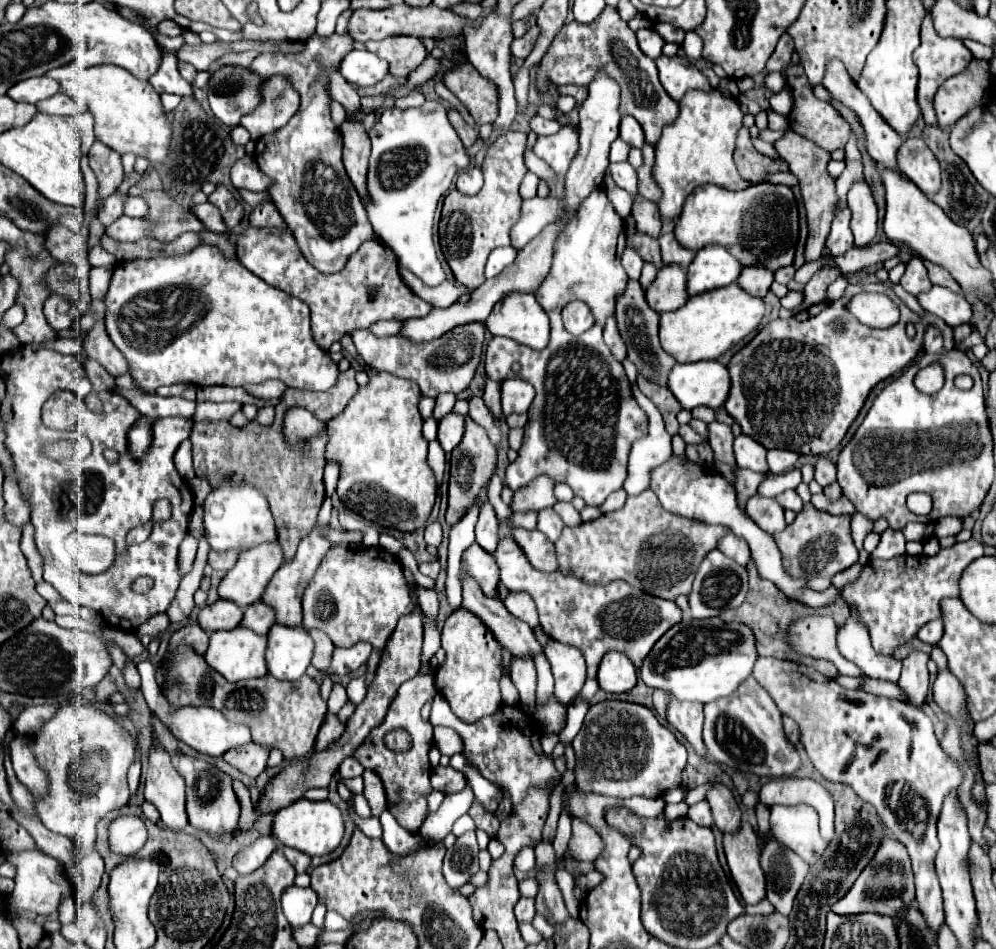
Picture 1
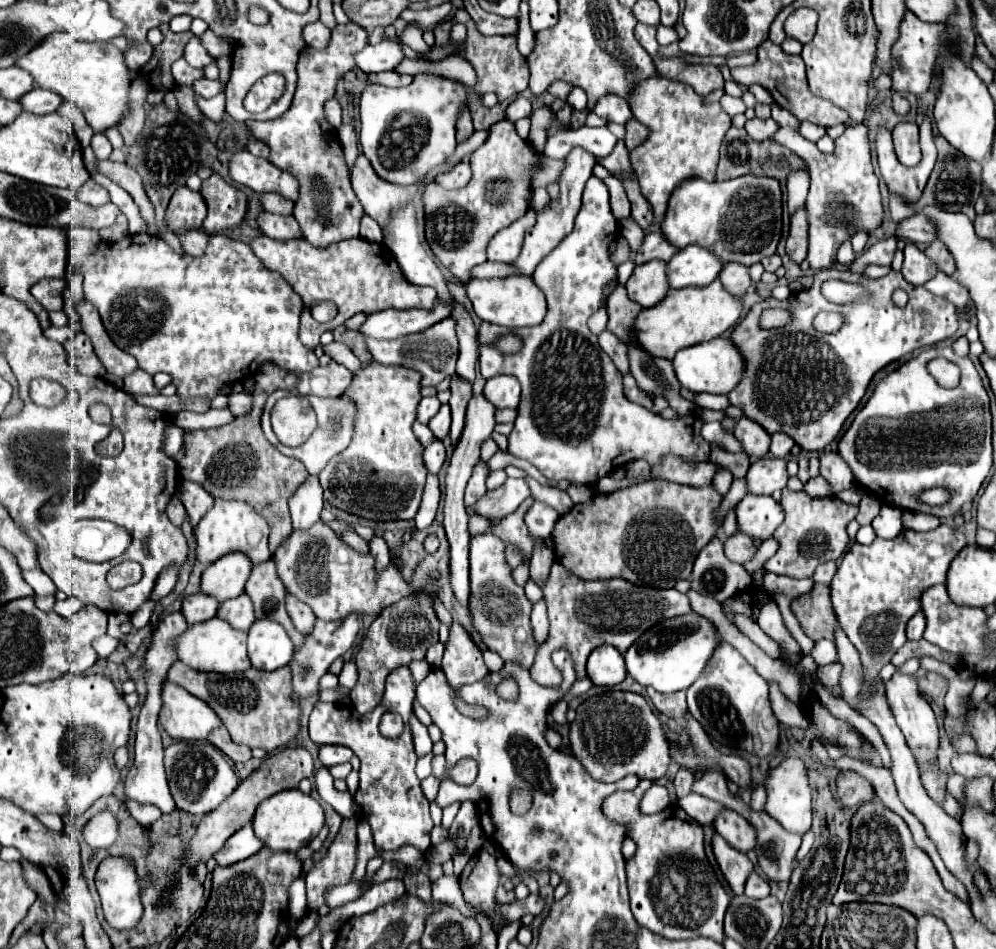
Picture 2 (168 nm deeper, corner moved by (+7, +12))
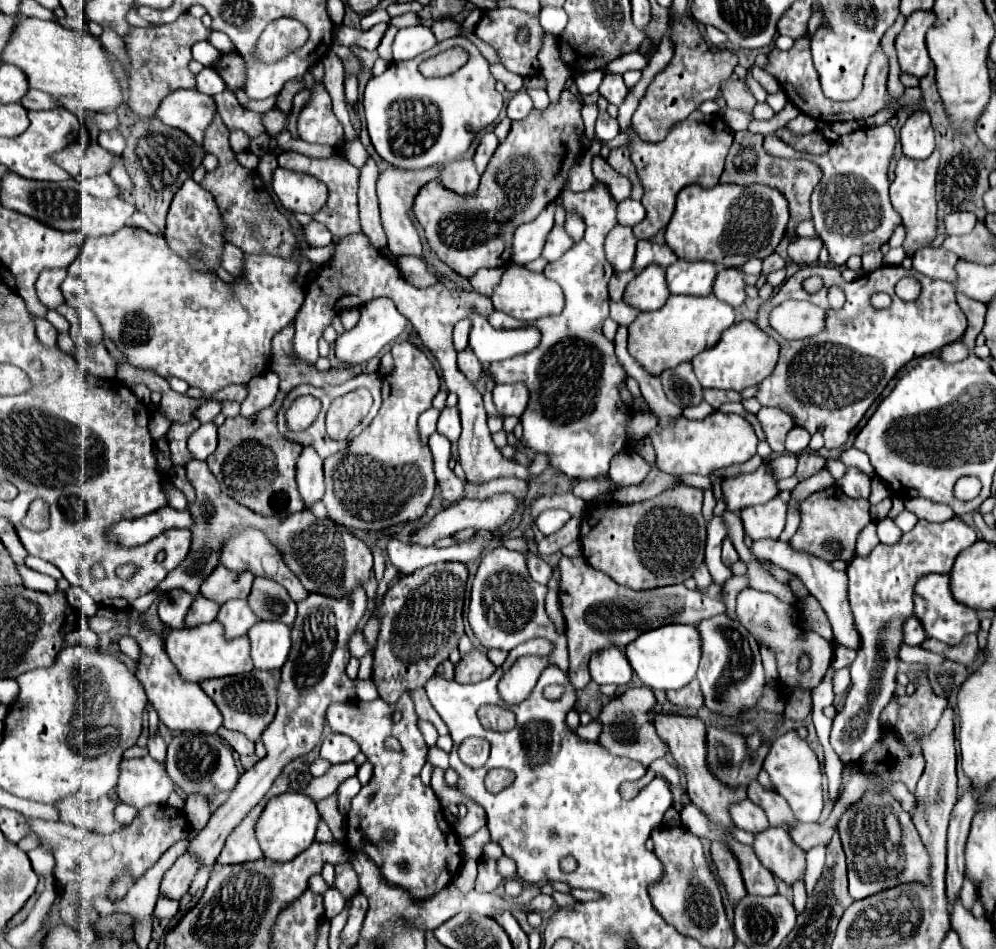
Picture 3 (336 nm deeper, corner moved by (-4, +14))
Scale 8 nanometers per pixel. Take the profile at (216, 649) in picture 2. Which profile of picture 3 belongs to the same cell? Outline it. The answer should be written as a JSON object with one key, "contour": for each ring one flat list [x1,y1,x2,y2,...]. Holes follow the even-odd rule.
{"contour":[[219,622,201,624,195,628,181,628,171,630,171,634,165,638,167,654,177,668,179,676,189,682,207,680,207,678,223,678,223,676,235,676,243,672,253,670,253,662,249,658,249,638,239,636,233,640,227,640,223,636,223,626]]}

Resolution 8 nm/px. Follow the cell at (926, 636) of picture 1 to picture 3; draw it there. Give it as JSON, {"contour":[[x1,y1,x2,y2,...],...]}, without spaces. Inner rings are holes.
{"contour":[[911,616,909,620,905,620,905,628,903,628,903,642,909,646,919,646,925,640,925,630,921,628,921,622]]}

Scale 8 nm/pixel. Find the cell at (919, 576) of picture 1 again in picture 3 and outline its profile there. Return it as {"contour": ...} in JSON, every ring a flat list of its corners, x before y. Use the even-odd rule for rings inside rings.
{"contour":[[959,516,947,522,935,524,929,520,919,520,917,526,903,534,903,538,893,544,879,544,867,558,855,556,847,566,849,578,849,604,855,620,855,628,861,634,861,648,857,658,849,666,851,690,847,694,845,706,837,712,831,728,831,748,837,752,843,764,857,762,881,736,879,714,889,704,895,692,897,674,897,652,903,644,903,622,913,616,913,588,915,582,931,572,949,574,957,554,971,544,975,544,975,530,965,524]]}

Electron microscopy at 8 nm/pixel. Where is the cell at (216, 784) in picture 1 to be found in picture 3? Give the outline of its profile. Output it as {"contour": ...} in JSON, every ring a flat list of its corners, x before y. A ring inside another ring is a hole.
{"contour":[[179,732,173,736,167,748,167,762,165,768,171,780,185,792,185,794,219,794,231,792,239,780,239,768,233,758,233,750,225,740,217,734,203,734,203,732]]}

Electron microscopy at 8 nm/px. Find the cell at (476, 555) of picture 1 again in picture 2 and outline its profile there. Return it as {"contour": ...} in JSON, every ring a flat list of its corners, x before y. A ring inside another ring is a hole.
{"contour":[[488,532,470,538,470,614,490,650,498,652,504,662,518,662,528,670,536,654,536,642,530,628,532,604,524,596,524,588,512,580,510,568,504,560,504,548,506,546]]}

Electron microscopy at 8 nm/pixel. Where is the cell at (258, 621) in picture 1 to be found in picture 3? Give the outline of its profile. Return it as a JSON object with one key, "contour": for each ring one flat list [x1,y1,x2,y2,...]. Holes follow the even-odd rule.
{"contour":[[229,600,221,604,215,620,223,624,227,638,237,638,247,634,247,630,257,622,257,616,251,612,247,600]]}

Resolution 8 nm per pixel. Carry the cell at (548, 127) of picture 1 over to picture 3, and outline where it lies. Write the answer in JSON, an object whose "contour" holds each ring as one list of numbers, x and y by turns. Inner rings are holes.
{"contour":[[521,90,521,92,517,92,517,94,509,100,509,104,507,104,507,116,509,116,511,120,523,120,523,118,529,114,531,108,533,108,531,98,527,96,525,90]]}

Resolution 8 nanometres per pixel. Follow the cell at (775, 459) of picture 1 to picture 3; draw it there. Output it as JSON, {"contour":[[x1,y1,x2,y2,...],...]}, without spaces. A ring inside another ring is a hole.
{"contour":[[795,426,789,434,787,434,787,452,789,454,801,454,807,446,809,446,809,440,811,440,811,434,805,432,805,428,801,426]]}

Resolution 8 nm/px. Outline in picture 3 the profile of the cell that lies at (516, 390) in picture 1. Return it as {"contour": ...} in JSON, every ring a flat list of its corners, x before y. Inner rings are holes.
{"contour":[[497,384,493,390,493,404,501,412,503,418,507,416,521,416,527,408,529,392,525,384]]}

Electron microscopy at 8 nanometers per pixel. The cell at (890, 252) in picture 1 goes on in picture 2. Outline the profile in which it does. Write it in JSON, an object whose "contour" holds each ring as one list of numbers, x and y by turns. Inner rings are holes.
{"contour":[[914,216,914,218,908,218,904,222,900,222,894,230,894,238,906,238,914,244,930,244,936,236,936,230,932,226,932,222,928,218,922,218,922,216]]}

